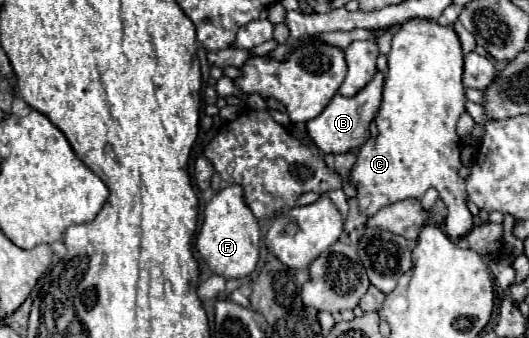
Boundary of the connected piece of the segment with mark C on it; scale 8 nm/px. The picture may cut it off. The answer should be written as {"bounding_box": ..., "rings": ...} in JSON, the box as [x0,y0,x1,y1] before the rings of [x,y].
{"bounding_box":[349,20,473,240],"rings":[[[409,20],[391,40],[391,50],[387,54],[389,70],[385,74],[383,98],[379,112],[375,116],[377,136],[369,138],[357,154],[357,162],[351,168],[349,180],[357,190],[359,210],[365,216],[373,216],[379,208],[389,206],[399,200],[421,200],[429,188],[439,192],[439,198],[447,206],[445,234],[451,240],[459,240],[473,228],[473,216],[467,208],[465,180],[459,176],[461,170],[461,140],[455,134],[455,124],[465,112],[465,88],[463,88],[463,50],[459,38],[451,26],[439,26],[433,20]]]}

